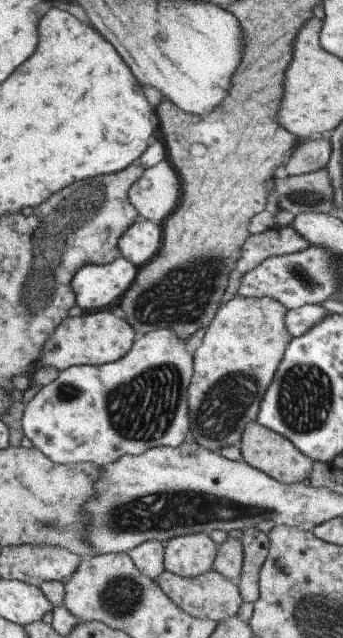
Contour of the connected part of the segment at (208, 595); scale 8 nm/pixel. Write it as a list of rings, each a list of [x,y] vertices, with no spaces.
[[[165,569],[164,573],[156,580],[160,584],[161,589],[181,609],[198,618],[224,622],[226,619],[236,615],[236,611],[243,601],[240,596],[239,584],[227,579],[224,575],[221,575],[220,571],[215,569],[197,577],[180,576]]]

